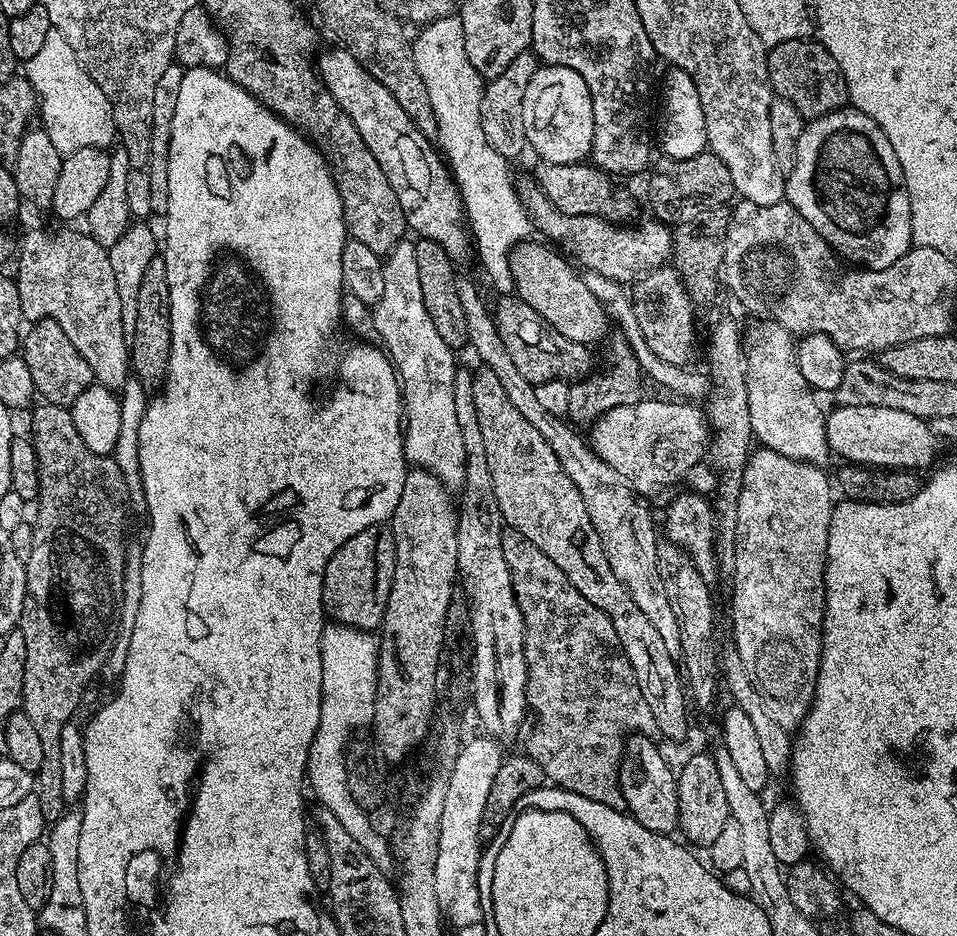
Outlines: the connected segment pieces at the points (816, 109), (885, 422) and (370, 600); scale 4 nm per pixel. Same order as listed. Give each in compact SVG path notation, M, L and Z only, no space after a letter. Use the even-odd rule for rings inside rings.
M787 40L771 45L768 48L768 77L773 93L779 99L790 102L790 106L794 106L805 121L838 112L850 100L838 62L834 62L832 55L821 44L812 40Z
M836 406L833 412L827 413L825 422L828 447L836 452L852 466L871 466L881 470L903 468L905 470L921 470L936 456L938 437L932 432L929 421L919 420L914 414L906 414L906 410L890 410L886 406Z
M387 523L366 526L366 530L358 530L358 534L354 534L354 538L342 542L342 546L338 546L338 550L330 558L330 562L324 571L322 602L324 603L325 613L335 623L345 624L347 628L379 629L384 623L386 602L390 598L390 586L394 582L395 561L394 534Z

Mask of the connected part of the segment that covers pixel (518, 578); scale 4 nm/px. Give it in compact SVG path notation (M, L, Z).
M505 527L502 538L502 554L506 557L506 566L510 566L510 578L514 586L514 594L518 606L524 616L524 657L528 667L528 706L534 719L531 721L532 733L528 736L526 755L534 758L538 766L542 766L545 781L557 788L565 788L568 792L582 794L582 798L590 798L590 802L602 802L602 806L610 806L610 810L624 812L626 798L620 785L620 762L622 759L621 741L608 740L612 732L612 724L608 720L599 720L592 716L588 708L580 708L580 700L571 696L566 689L560 688L560 680L556 676L592 676L592 692L600 699L600 712L608 716L612 707L617 704L622 711L628 712L632 720L636 720L637 729L645 733L656 732L654 714L650 714L648 703L644 697L641 677L632 669L628 661L629 654L620 644L618 634L614 634L614 622L594 602L585 598L579 590L518 530Z

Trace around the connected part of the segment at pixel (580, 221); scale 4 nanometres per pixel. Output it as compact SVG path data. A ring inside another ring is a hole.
M531 175L524 176L521 180L517 179L515 185L517 196L531 220L531 227L536 232L540 231L545 236L541 237L553 245L572 244L577 258L585 264L584 268L589 272L597 272L623 286L628 286L640 277L647 276L655 268L665 267L671 261L673 229L661 220L641 219L640 228L620 226L615 229L616 236L603 236L604 228L606 229L605 221L598 216L571 216L558 210Z

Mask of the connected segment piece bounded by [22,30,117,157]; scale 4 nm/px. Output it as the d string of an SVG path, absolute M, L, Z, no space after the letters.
M53 30L46 34L46 43L34 54L34 58L23 61L23 75L32 83L32 90L38 97L38 114L44 118L42 128L54 142L54 147L63 157L69 156L74 150L83 148L107 149L108 143L117 139L116 123L112 117L112 103L102 94L102 90L90 78L88 71L78 62L74 50L70 50L70 42L62 38L62 34Z

